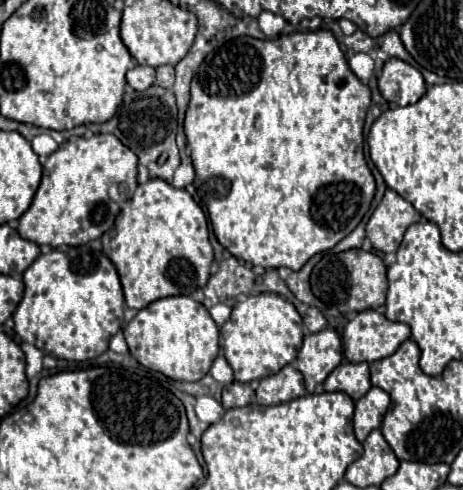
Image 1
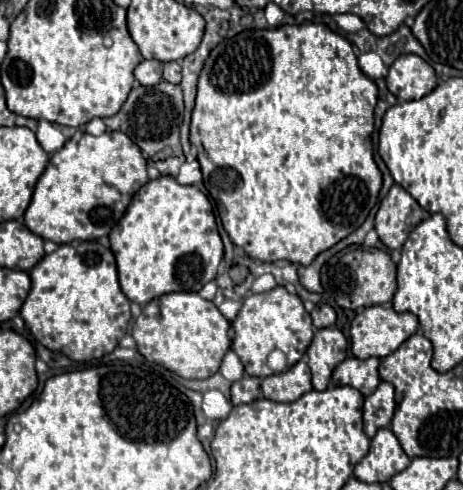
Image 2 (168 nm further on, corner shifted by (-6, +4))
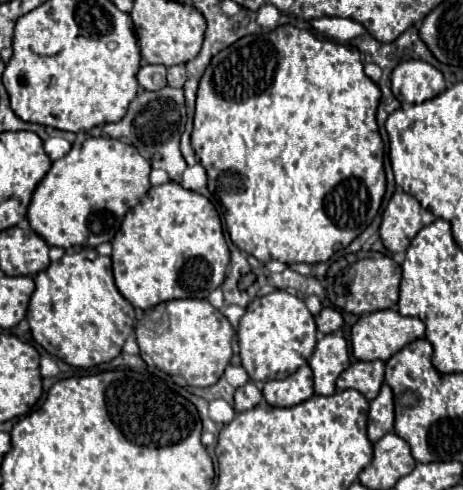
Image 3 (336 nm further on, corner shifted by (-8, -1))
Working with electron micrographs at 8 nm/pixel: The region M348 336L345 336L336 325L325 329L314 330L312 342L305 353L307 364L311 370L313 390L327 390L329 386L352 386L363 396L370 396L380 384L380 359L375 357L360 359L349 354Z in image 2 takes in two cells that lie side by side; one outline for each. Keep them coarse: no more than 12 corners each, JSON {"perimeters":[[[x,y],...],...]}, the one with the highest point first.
{"perimeters":[[[338,326],[314,330],[305,353],[313,390],[327,390],[347,358]],[[348,354],[330,386],[352,386],[370,396],[381,381],[378,358]]]}

